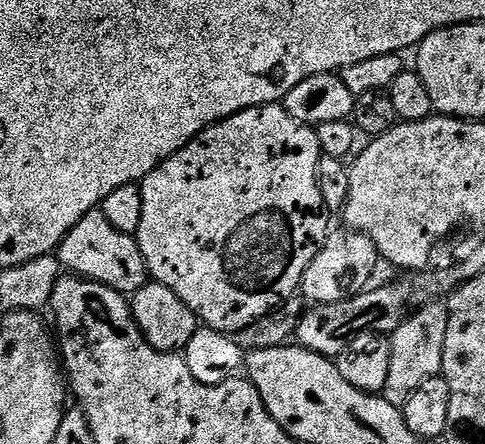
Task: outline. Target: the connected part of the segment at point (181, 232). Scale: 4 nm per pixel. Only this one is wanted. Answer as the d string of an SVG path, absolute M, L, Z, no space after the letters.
M280 104L240 110L234 116L223 118L221 122L206 127L202 133L194 136L194 140L190 140L190 144L186 144L186 148L174 152L174 156L158 164L158 168L154 168L154 172L150 172L150 176L146 176L139 183L142 192L142 224L134 237L140 244L149 275L173 290L178 300L182 300L186 308L196 313L197 319L209 330L235 332L246 328L246 324L254 324L254 320L281 306L287 298L293 297L299 291L306 268L310 268L310 260L318 256L330 233L330 215L322 204L322 192L318 188L316 175L321 157L315 129L287 114Z

